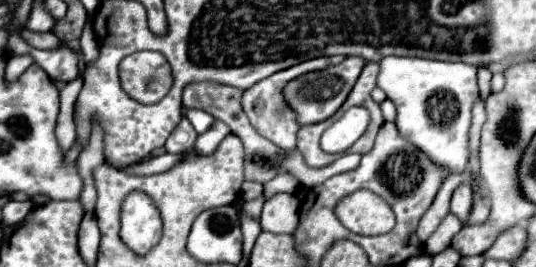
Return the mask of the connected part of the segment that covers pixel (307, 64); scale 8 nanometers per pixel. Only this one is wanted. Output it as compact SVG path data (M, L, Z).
M334 55L334 57L316 57L316 59L310 59L310 61L304 61L304 63L298 63L290 69L284 69L284 71L278 71L276 75L270 75L268 79L256 83L254 87L250 87L248 91L244 91L244 97L242 97L242 107L250 119L250 123L254 125L254 129L270 139L272 143L276 143L278 147L284 147L284 149L294 149L296 147L296 131L300 129L300 123L296 119L296 113L288 107L288 101L284 99L282 95L282 89L296 77L304 75L304 73L310 73L310 71L320 71L324 67L330 67L330 65L336 65L340 63L344 57L340 55Z

